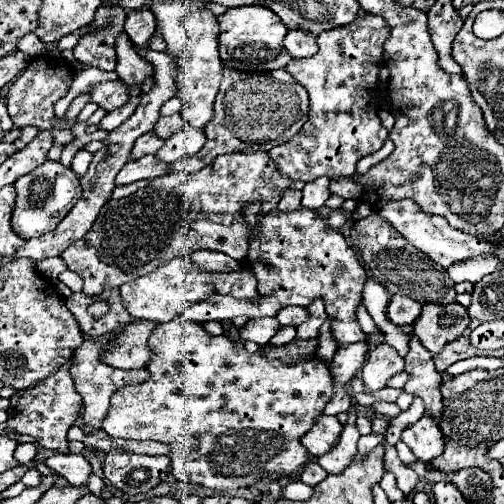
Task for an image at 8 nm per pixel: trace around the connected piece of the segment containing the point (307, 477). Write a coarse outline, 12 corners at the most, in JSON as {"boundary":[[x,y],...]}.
{"boundary":[[310,460],[302,470],[302,480],[308,486],[320,484],[326,470]]}

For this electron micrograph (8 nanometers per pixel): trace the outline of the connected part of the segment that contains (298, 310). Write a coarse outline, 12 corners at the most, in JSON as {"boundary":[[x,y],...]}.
{"boundary":[[286,306],[276,318],[282,326],[298,326],[308,320],[302,306]]}

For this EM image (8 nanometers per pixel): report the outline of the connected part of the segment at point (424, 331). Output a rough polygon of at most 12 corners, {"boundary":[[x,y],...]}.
{"boundary":[[456,302],[424,304],[412,328],[438,354],[466,330],[470,318]]}

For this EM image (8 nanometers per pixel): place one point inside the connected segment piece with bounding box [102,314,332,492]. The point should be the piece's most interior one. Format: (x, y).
(232, 417)

